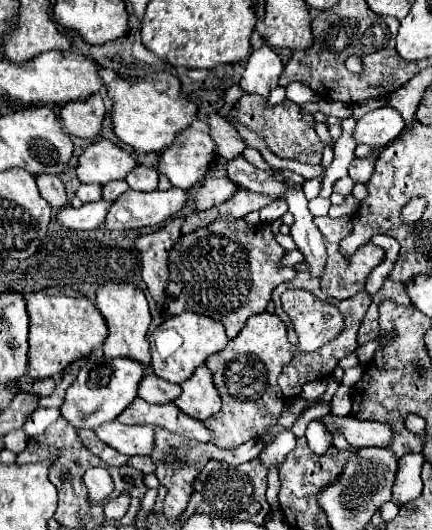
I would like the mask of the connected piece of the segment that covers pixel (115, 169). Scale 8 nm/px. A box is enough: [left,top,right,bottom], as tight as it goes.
[74,140,136,186]

